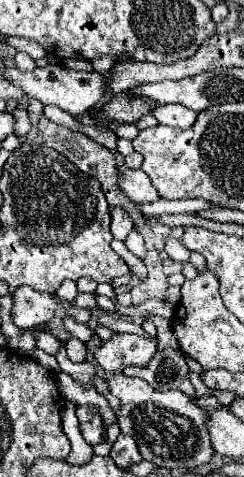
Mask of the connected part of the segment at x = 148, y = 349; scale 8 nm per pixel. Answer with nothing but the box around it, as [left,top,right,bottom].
[96,334,158,372]

